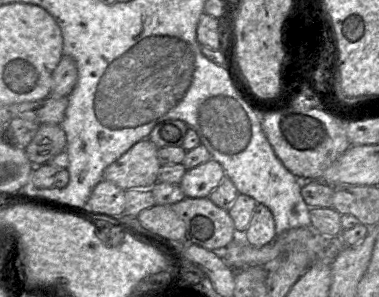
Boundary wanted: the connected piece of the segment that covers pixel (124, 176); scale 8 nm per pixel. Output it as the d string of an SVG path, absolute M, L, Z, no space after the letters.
M148 138L134 144L127 152L105 168L103 179L121 189L150 189L157 181L161 167L158 147Z

